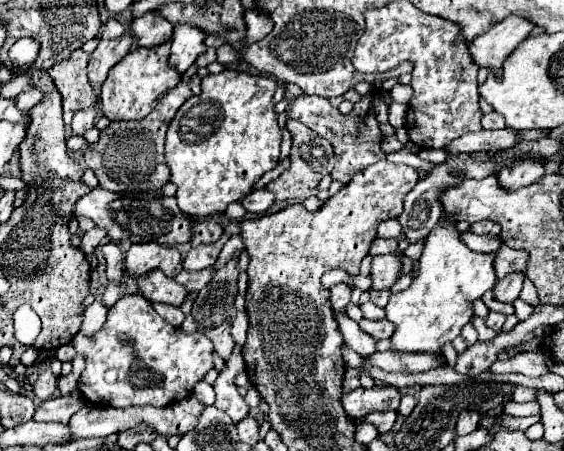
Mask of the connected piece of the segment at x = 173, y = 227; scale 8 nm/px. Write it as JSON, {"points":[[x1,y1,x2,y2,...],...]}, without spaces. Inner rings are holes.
{"points":[[102,187,92,189,88,195,80,197,74,205,76,217,88,217,98,227,108,231,108,237,112,241,120,239,132,239,132,243,168,243,168,245,180,245,190,241,190,217,186,217,174,197,166,197,160,191,128,191,128,193,114,193,106,191]]}

